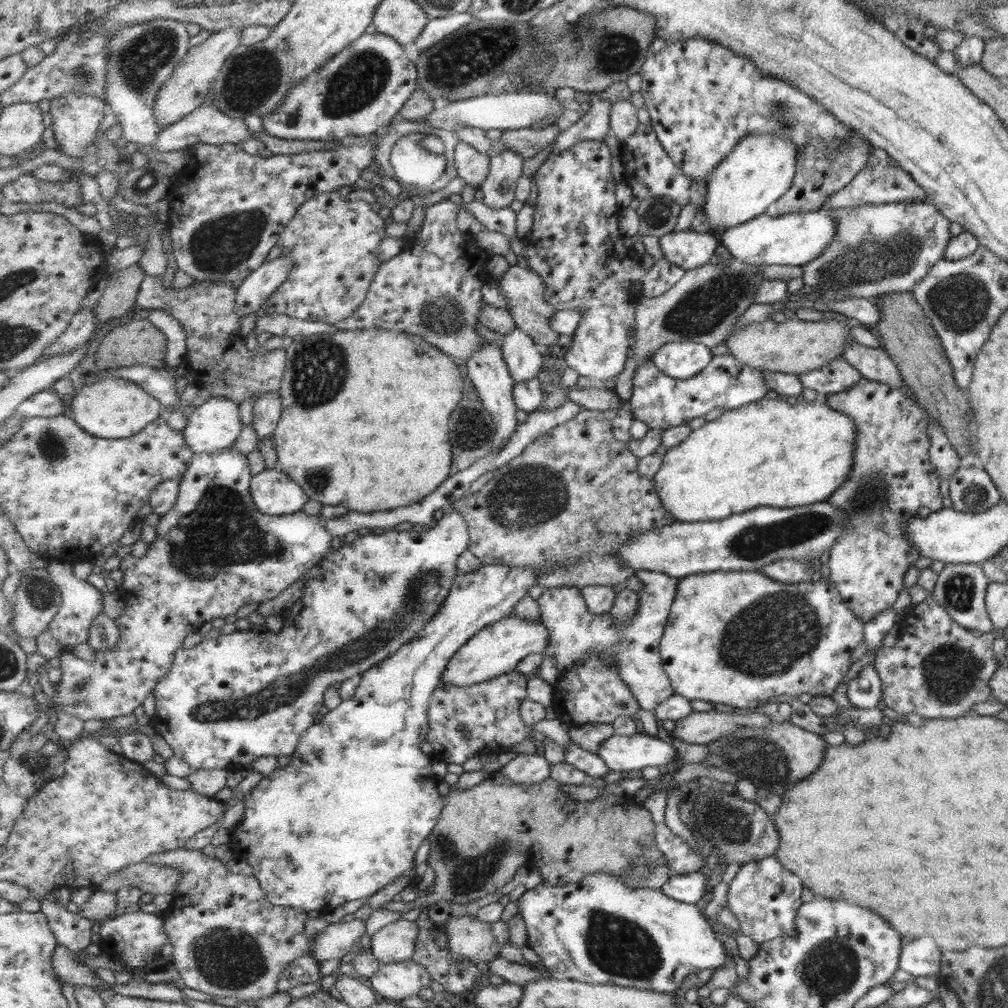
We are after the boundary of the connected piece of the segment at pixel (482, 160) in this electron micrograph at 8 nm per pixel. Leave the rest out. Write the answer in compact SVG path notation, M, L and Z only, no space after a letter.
M460 141L456 149L456 167L458 176L467 185L475 189L481 188L489 176L491 157L481 153L475 147Z

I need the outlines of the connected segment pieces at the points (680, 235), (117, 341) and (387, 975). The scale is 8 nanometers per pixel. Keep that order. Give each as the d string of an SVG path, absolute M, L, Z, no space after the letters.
M673 231L659 239L664 258L687 270L707 264L719 244L711 232Z
M130 319L126 324L116 327L107 333L101 340L95 353L95 362L99 368L109 370L135 365L167 368L165 352L167 352L167 338L147 319Z
M412 959L393 964L382 963L381 970L367 982L376 993L387 1000L402 1001L419 996L421 990L430 988L431 974Z

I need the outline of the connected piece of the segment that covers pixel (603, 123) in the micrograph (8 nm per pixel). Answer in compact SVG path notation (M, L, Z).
M594 98L591 101L590 109L556 139L551 153L565 152L585 140L603 141L612 130L611 115L612 104L607 100Z

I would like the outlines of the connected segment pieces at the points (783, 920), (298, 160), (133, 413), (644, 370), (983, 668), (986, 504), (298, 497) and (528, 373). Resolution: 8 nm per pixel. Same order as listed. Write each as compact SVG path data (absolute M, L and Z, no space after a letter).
M771 854L764 859L741 864L728 883L726 907L737 919L739 932L760 945L793 932L793 919L802 903L799 897L801 890L799 877L785 870Z
M375 135L357 138L355 143L343 141L333 151L308 151L299 154L253 155L240 145L199 143L189 155L189 162L178 172L175 183L167 193L169 216L166 226L171 232L172 252L178 268L196 282L237 285L269 258L271 248L280 241L280 234L293 220L296 212L319 193L335 192L360 180L361 172L369 168L377 150Z
M115 377L103 378L90 386L85 385L81 388L73 396L70 412L72 412L72 417L77 421L77 424L89 434L96 435L97 438L120 439L132 437L134 434L140 433L147 425L156 421L159 418L161 405L163 405L162 402L150 395L144 387L140 387L137 383L126 378Z
M726 353L724 355L713 355L708 365L700 373L689 377L687 380L673 378L665 374L664 371L659 370L659 367L652 360L641 363L633 376L633 390L629 401L633 419L641 420L649 429L669 429L673 426L688 424L692 418L703 417L712 408L723 408L726 411L749 405L751 402L763 398L768 389L762 371L753 370L746 363L739 362Z
M931 596L910 606L897 626L896 643L892 647L881 647L874 654L872 664L880 678L886 708L898 716L917 714L925 719L955 718L970 712L974 704L990 698L988 680L998 667L991 651L992 633L979 633L957 625Z
M957 467L948 481L951 509L959 513L981 513L1001 501L1001 494L983 469Z
M279 467L254 475L251 492L257 509L267 515L285 516L303 510L309 495Z
M517 328L503 335L502 351L512 377L523 382L540 376L544 356L534 338Z

